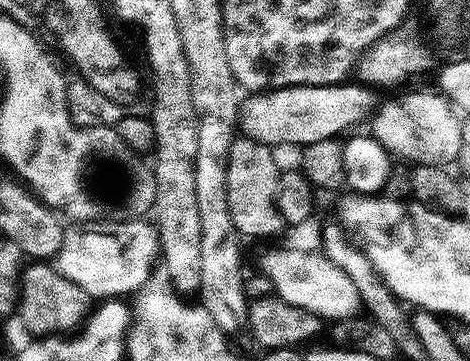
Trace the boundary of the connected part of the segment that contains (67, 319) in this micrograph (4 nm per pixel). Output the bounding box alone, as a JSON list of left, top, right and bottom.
[19,261,90,337]

